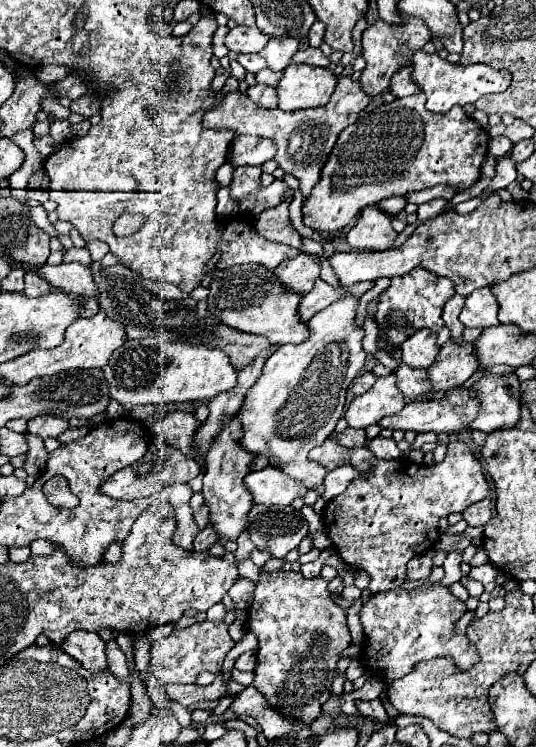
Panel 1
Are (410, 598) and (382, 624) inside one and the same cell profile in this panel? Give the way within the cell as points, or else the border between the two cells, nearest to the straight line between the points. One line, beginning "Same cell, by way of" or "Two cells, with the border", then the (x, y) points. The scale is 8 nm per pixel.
Same cell, by way of (397, 611)

